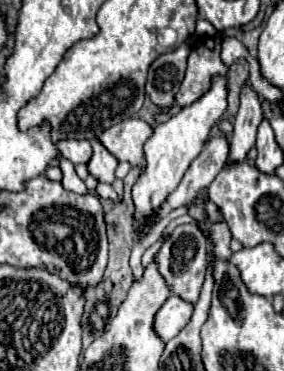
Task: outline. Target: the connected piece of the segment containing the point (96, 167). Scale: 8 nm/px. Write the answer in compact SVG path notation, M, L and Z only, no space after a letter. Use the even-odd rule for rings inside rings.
M92 138L92 148L94 148L94 154L92 154L90 162L88 162L90 174L96 176L100 182L112 184L118 160L102 146L102 142L98 138Z

